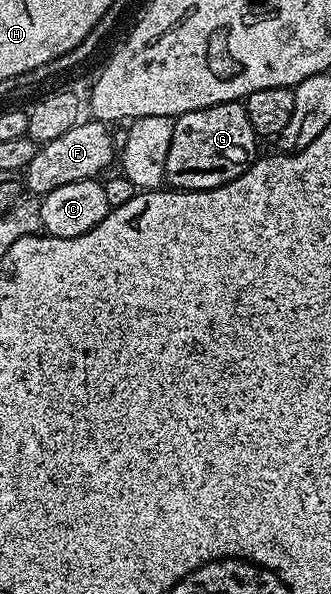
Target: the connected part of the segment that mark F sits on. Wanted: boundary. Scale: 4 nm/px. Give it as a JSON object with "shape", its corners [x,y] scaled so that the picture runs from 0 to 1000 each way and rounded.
{"shape":[[[254,200],[211,214],[211,221],[175,227],[175,234],[151,234],[151,241],[112,249],[103,268],[91,268],[91,274],[66,286],[69,316],[88,327],[130,328],[163,322],[163,315],[199,315],[199,308],[299,300],[299,291],[338,271],[338,231],[326,217],[317,205]]]}

